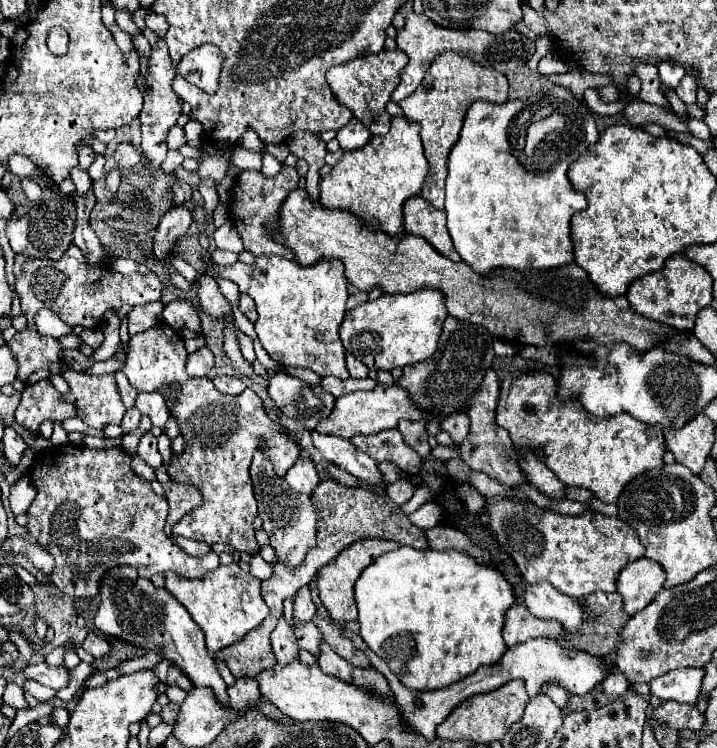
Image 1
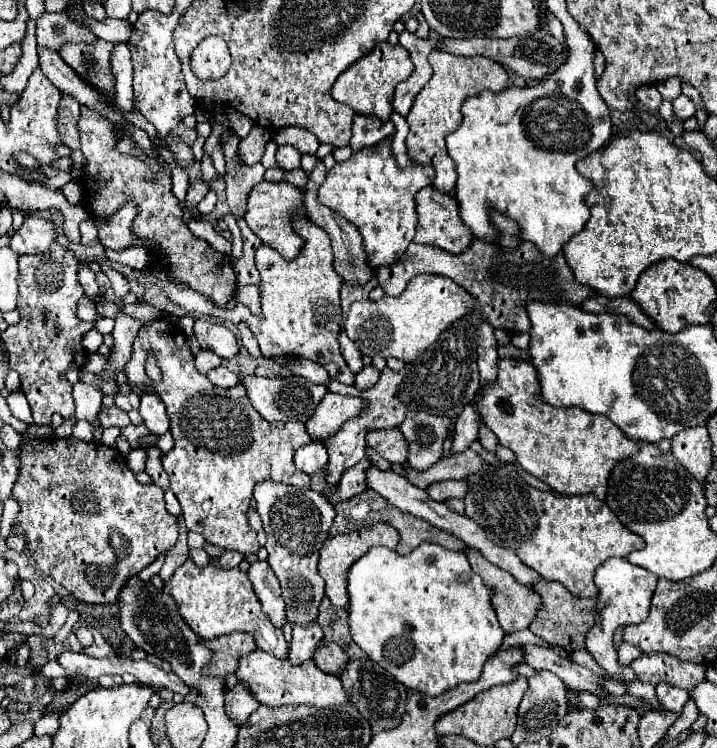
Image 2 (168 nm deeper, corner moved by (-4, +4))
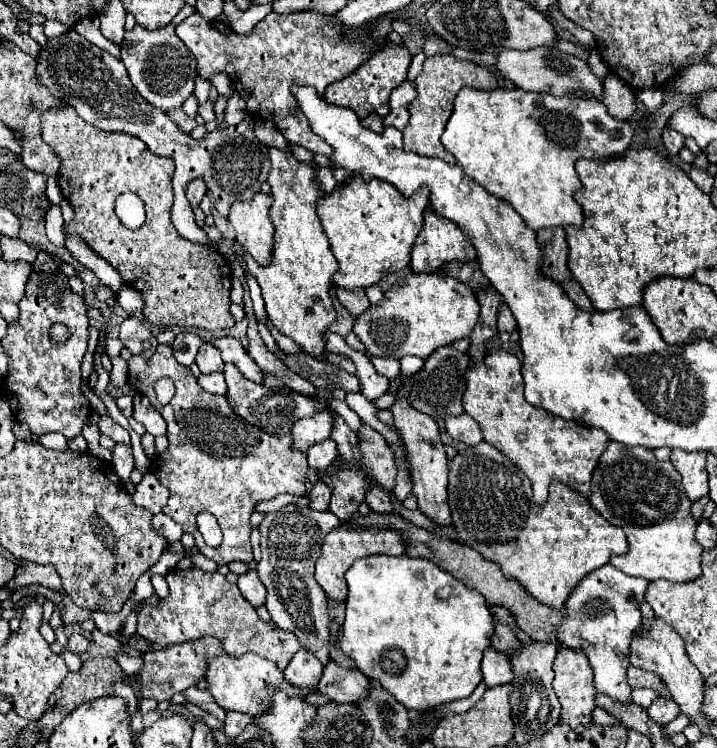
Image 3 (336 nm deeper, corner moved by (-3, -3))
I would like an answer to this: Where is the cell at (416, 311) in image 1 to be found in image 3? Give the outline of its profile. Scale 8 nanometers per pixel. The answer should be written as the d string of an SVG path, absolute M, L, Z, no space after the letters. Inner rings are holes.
M409 273L405 277L405 285L391 285L379 305L371 305L355 319L353 333L363 341L367 355L391 359L415 355L425 359L441 345L469 337L479 319L479 303L469 285L437 273Z

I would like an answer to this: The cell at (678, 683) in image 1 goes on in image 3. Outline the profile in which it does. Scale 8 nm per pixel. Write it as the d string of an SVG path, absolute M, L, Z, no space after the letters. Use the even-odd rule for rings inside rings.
M657 697L653 701L653 705L647 709L647 715L659 723L661 727L671 723L677 715L679 715L679 705L673 699L665 699L665 697Z

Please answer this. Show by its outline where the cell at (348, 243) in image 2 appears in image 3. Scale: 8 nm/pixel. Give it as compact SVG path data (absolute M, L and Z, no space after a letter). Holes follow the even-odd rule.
M337 289L337 299L353 317L359 317L369 307L369 299L365 295L365 289L353 289L353 291Z

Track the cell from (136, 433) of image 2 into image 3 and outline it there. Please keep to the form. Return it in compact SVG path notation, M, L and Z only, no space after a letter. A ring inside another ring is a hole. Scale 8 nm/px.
M115 445L113 449L113 471L117 473L117 477L123 479L123 483L129 483L129 475L135 467L135 461L133 461L133 453L131 449L123 447L123 445Z

